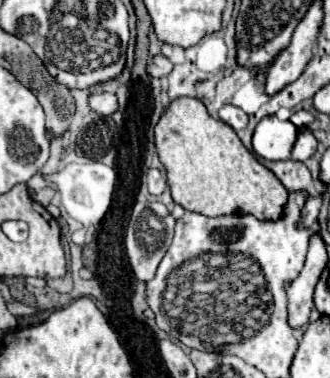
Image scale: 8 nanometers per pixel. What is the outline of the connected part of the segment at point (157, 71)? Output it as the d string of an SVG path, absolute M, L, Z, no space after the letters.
M157 55L157 57L153 57L151 61L149 61L149 75L151 77L165 77L165 75L169 75L171 73L171 69L173 69L173 63L167 59L167 57L163 57L163 55Z

